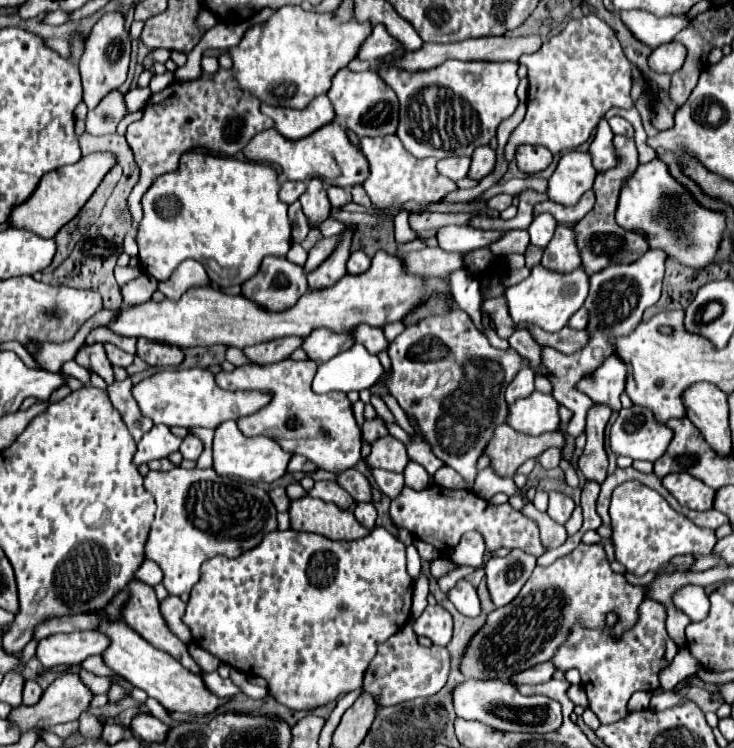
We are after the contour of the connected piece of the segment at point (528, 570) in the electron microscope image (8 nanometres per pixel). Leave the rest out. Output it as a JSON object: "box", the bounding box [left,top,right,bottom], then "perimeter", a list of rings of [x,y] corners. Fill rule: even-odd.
{"box":[486,550,536,604],"perimeter":[[[512,550],[504,558],[492,558],[486,564],[486,588],[492,598],[492,604],[510,604],[530,578],[534,566],[536,556],[530,556],[522,550]]]}

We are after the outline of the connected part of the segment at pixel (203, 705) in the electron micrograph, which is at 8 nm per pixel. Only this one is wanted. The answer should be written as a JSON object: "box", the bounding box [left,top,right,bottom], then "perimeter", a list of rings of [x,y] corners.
{"box":[98,618,226,716],"perimeter":[[[98,618],[98,632],[106,634],[108,640],[110,640],[110,644],[108,644],[110,648],[106,648],[106,652],[102,652],[104,664],[112,672],[116,672],[122,678],[126,678],[128,682],[132,682],[134,686],[142,688],[150,698],[156,698],[166,710],[170,710],[170,712],[192,712],[192,714],[198,714],[198,716],[210,716],[222,702],[226,702],[226,700],[216,698],[214,694],[210,694],[206,690],[206,686],[202,684],[202,678],[198,674],[192,674],[190,670],[186,670],[170,654],[150,646],[140,634],[136,634],[122,620]]]}

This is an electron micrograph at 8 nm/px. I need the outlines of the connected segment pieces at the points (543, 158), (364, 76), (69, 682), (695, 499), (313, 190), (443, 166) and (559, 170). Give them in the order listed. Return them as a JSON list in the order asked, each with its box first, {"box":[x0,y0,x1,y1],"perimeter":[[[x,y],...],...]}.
[{"box":[516,146,552,174],"perimeter":[[[518,146],[516,148],[516,164],[524,174],[538,174],[548,168],[552,162],[552,152],[542,146]]]},{"box":[328,68,398,138],"perimeter":[[[350,68],[338,70],[334,74],[334,78],[332,78],[328,98],[330,98],[332,106],[334,106],[336,116],[358,138],[394,134],[394,126],[398,124],[398,98],[390,90],[390,86],[386,86],[382,82],[382,78],[376,72],[372,72],[372,70],[352,72]]]},{"box":[8,672,92,732],"perimeter":[[[64,672],[60,674],[40,696],[40,700],[34,706],[18,706],[10,712],[8,720],[12,724],[16,724],[22,732],[32,730],[32,728],[44,728],[50,724],[58,724],[58,722],[68,722],[68,720],[76,720],[92,702],[92,690],[82,682],[78,672]]]},{"box":[662,472,714,510],"perimeter":[[[686,472],[668,474],[662,478],[662,484],[678,500],[680,506],[686,506],[690,510],[710,510],[712,508],[714,490],[702,484],[702,480]]]},{"box":[298,178,330,226],"perimeter":[[[312,178],[308,182],[306,192],[298,200],[300,200],[302,210],[308,216],[310,224],[318,226],[322,220],[328,218],[328,214],[330,214],[330,202],[328,202],[326,190],[324,190],[324,182],[320,178]]]},{"box":[438,158,470,182],"perimeter":[[[444,158],[444,160],[438,160],[438,172],[442,176],[448,176],[454,182],[460,180],[460,178],[466,178],[468,168],[470,168],[470,158]]]},{"box":[548,148,596,206],"perimeter":[[[578,148],[562,154],[554,174],[548,178],[548,198],[564,206],[578,204],[580,196],[592,188],[596,170],[590,152]]]}]

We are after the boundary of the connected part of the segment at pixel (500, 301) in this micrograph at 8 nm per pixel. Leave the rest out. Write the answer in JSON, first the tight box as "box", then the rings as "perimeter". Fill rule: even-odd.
{"box":[480,296,514,338],"perimeter":[[[504,296],[484,300],[480,310],[482,310],[482,314],[490,316],[490,320],[494,322],[496,328],[500,328],[500,338],[508,338],[514,332],[514,322],[510,320],[510,316],[506,312],[506,300],[504,300]]]}

